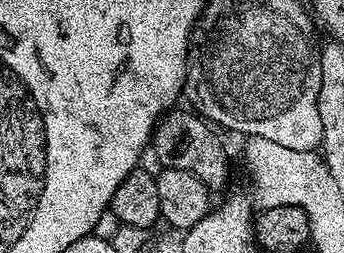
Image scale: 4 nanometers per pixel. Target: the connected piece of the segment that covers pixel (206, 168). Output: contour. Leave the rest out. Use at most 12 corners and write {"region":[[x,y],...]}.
{"region":[[170,109],[151,155],[210,189],[229,179],[218,132],[192,110]]}

